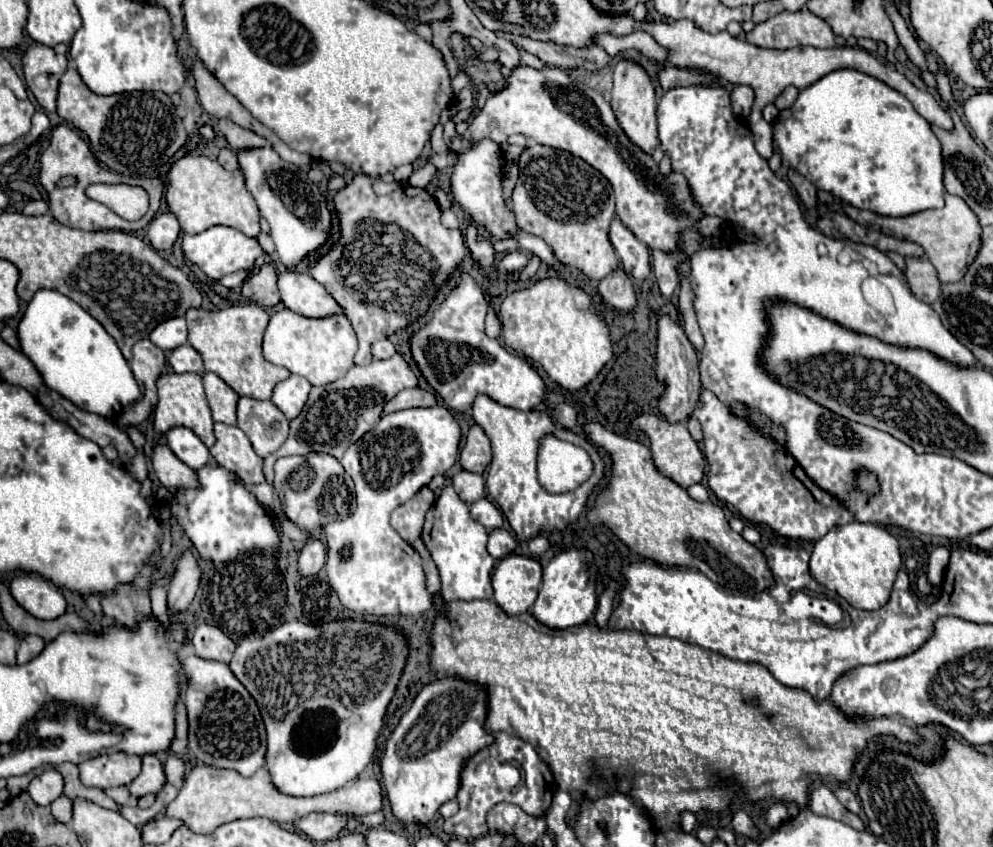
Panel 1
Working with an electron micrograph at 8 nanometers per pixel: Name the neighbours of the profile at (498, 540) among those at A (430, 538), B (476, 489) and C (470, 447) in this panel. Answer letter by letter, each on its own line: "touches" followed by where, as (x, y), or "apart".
A: touches (488, 550)
B: apart
C: apart

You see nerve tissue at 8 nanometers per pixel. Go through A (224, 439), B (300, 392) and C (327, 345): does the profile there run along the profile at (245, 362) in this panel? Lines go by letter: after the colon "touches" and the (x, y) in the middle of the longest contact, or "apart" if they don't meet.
A: apart
B: touches (276, 384)
C: touches (262, 352)

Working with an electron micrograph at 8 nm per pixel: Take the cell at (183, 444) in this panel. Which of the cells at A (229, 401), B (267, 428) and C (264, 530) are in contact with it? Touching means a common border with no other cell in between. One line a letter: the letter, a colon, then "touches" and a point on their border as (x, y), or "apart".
A: apart
B: apart
C: touches (203, 465)

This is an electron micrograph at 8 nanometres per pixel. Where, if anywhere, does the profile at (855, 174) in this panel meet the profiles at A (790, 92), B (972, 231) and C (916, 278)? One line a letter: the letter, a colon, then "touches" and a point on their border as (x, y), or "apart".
A: touches (792, 102)
B: touches (894, 217)
C: apart

